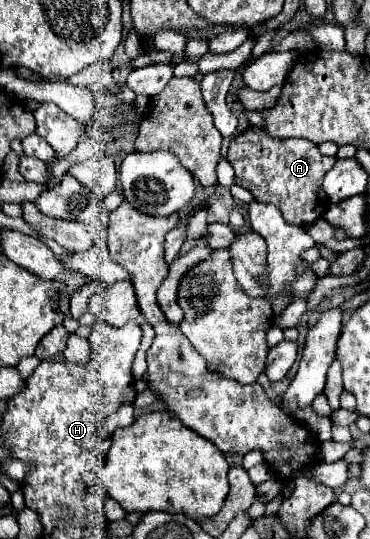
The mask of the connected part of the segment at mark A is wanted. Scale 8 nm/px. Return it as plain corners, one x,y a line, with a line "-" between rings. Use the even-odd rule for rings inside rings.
250,126
232,138
228,148
228,162
236,172
236,184
250,190
256,202
276,206
284,220
294,226
308,228
318,218
322,218
330,206
322,188
322,180
324,174
334,166
334,158
320,154
314,142
298,138
278,140

